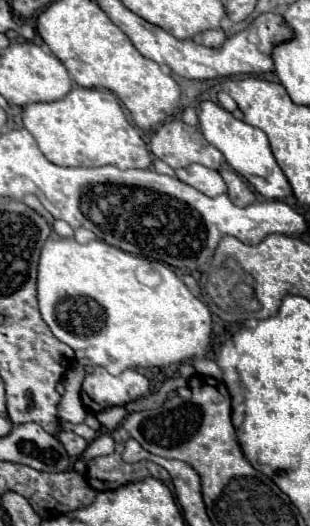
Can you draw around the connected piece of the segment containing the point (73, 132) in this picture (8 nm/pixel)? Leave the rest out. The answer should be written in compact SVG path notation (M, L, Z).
M72 89L64 99L52 103L32 103L22 113L24 127L34 135L40 151L54 165L148 169L150 153L138 131L126 121L118 97L106 89Z

